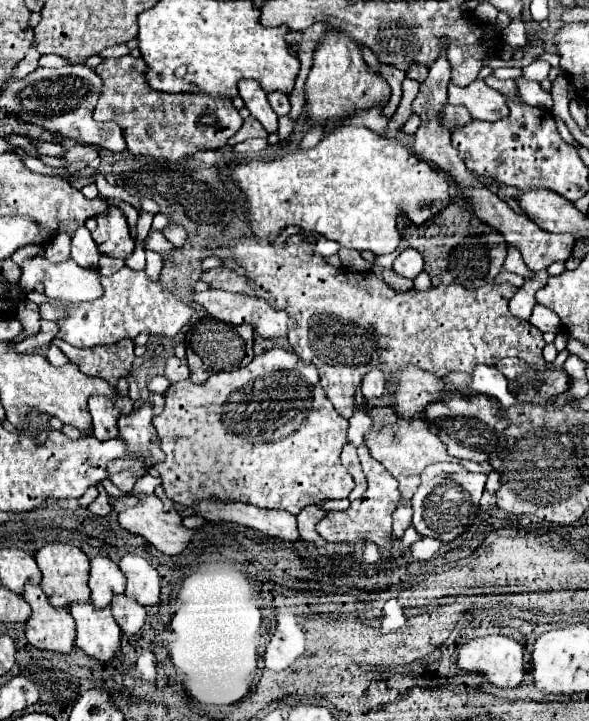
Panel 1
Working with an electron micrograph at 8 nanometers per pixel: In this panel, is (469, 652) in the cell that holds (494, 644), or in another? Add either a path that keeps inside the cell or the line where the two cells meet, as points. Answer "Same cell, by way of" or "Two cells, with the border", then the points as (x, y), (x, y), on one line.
Same cell, by way of (481, 651)

